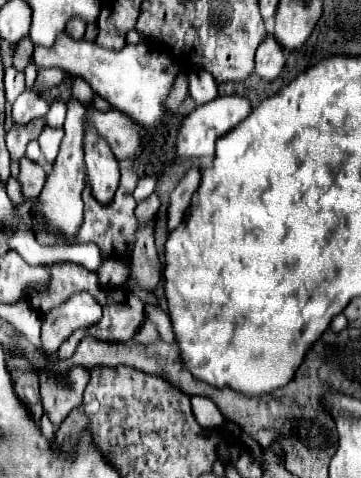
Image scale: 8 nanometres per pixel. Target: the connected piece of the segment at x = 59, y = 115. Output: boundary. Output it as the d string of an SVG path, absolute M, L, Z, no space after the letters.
M53 100L51 102L51 110L47 114L47 122L53 128L63 128L63 122L65 122L65 102L61 102L61 100Z

